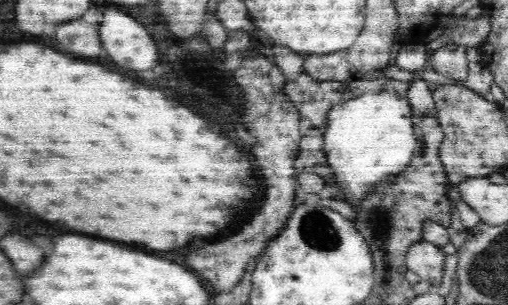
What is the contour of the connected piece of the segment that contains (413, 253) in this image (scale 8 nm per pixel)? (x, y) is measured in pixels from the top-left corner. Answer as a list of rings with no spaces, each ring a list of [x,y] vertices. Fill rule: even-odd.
[[[419,241],[409,247],[406,266],[417,273],[421,280],[428,281],[434,289],[437,289],[442,285],[445,256],[440,246],[427,241]]]

